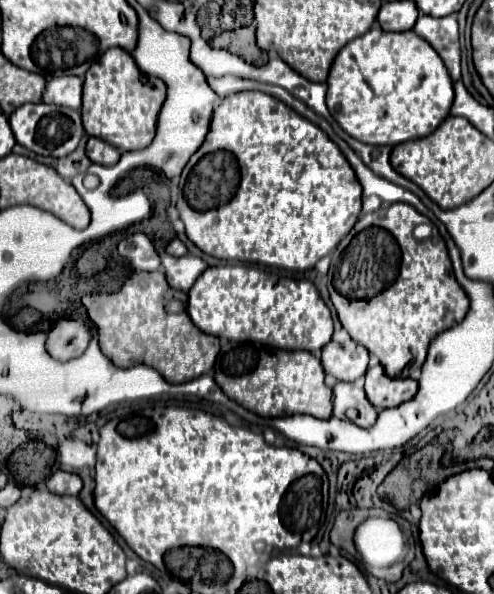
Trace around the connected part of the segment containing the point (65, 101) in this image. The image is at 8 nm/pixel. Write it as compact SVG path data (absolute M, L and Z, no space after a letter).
M77 76L51 78L45 86L43 102L81 110L81 86L83 86L83 80Z

